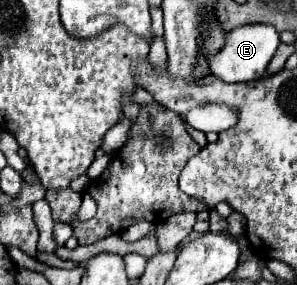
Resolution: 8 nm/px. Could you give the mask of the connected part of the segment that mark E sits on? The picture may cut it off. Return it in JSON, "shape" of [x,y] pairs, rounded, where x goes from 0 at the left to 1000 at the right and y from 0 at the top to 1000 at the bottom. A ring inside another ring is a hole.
{"shape":[[[909,88],[795,95],[761,116],[761,151],[754,151],[747,179],[707,207],[707,249],[727,256],[741,277],[761,277],[761,291],[875,277],[896,256],[896,235],[902,235],[909,207],[923,200],[936,158],[943,158],[943,130],[936,130],[929,102]]]}

